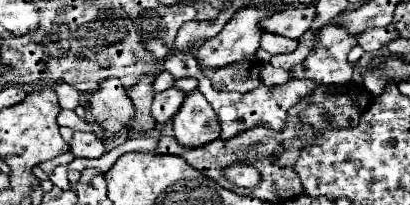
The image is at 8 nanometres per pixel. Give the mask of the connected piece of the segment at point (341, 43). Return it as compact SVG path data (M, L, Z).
M325 24L315 36L315 48L307 58L289 70L293 80L315 80L319 84L345 84L353 78L353 68L347 66L347 54L357 44L355 34L349 34L339 24Z

